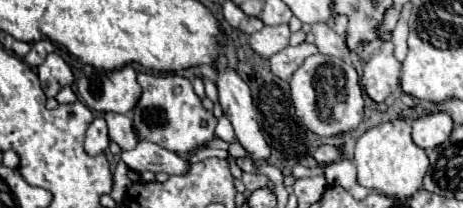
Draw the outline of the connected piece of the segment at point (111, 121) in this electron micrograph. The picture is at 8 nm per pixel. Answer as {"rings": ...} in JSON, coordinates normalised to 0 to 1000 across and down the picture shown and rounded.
{"rings":[[[222,543],[222,572],[231,582],[240,678],[253,688],[261,707],[261,726],[283,726],[296,688],[283,563],[261,553],[261,543]]]}

